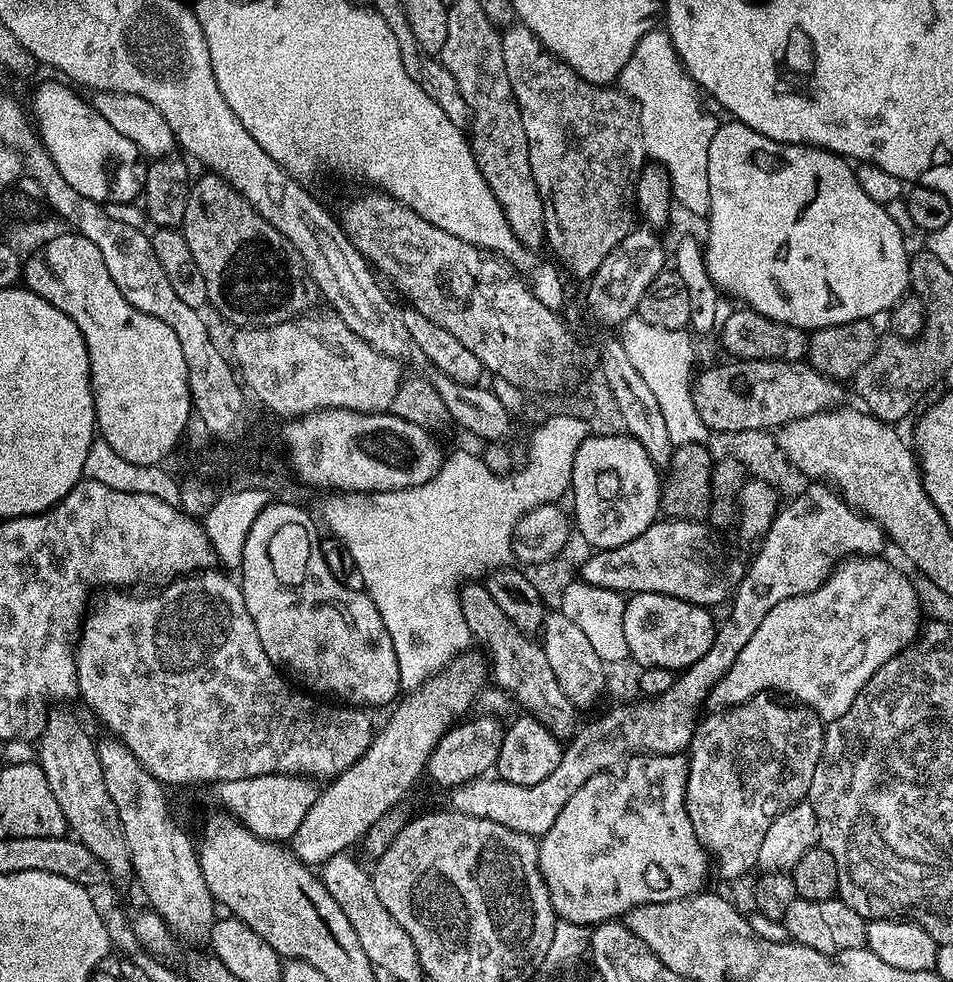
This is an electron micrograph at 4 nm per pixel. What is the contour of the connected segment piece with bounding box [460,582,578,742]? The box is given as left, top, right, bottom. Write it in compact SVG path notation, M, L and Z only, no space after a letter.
M465 583L460 590L460 605L462 606L462 616L466 618L466 626L470 626L472 631L473 641L477 645L480 643L488 647L486 656L490 661L490 676L495 687L507 692L519 707L520 704L524 707L523 711L527 715L533 716L535 720L542 722L542 726L546 726L546 730L554 733L557 740L564 742L575 736L578 731L578 719L576 720L578 709L566 698L566 694L562 694L562 686L558 686L558 678L554 678L554 670L550 670L550 661L546 659L543 647L537 641L535 644L532 641L535 639L529 633L518 630L518 626L514 626L514 622L510 618L506 618L506 614L502 614L498 602L494 602L494 598L490 598L487 587L483 583Z

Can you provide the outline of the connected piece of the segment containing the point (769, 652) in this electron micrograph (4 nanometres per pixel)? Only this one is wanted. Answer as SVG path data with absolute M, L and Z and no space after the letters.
M879 555L849 556L836 565L822 586L805 596L778 602L778 606L762 618L762 626L754 630L750 642L742 646L730 670L726 670L724 677L714 685L707 703L713 704L713 709L723 710L744 704L765 690L772 690L768 688L777 688L788 695L785 697L805 708L813 708L825 722L842 718L842 714L850 710L854 698L858 698L862 686L866 686L866 682L870 682L870 678L883 664L890 662L890 658L912 645L922 632L920 600L916 597L915 586L894 565L880 559L884 558Z

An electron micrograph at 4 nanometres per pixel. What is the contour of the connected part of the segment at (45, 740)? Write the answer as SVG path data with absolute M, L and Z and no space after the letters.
M52 710L38 741L38 763L46 774L46 782L50 782L50 794L54 794L58 806L62 806L62 814L66 814L68 832L104 864L113 881L119 882L133 875L130 846L126 846L118 806L114 806L114 798L110 798L110 790L106 790L96 745L97 741L76 721L74 713Z

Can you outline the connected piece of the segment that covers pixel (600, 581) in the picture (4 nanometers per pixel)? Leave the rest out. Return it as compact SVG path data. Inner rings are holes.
M657 519L638 538L617 548L593 551L580 568L579 579L590 586L604 587L621 594L649 592L682 598L712 610L734 592L734 576L724 568L724 548L716 541L717 533L699 520Z

